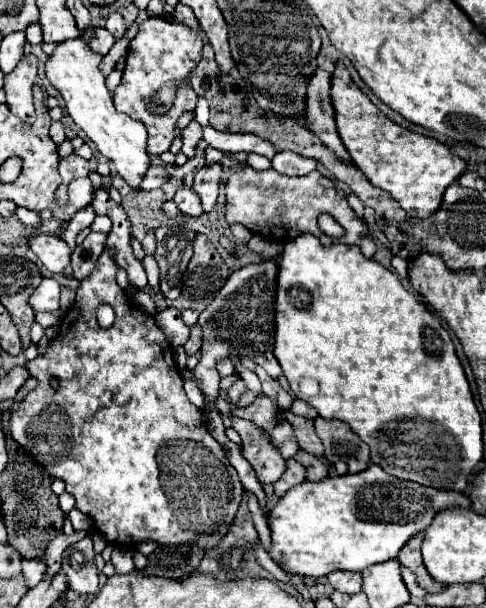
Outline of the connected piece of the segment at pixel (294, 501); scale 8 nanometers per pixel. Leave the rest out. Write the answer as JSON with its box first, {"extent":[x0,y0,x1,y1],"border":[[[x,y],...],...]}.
{"extent":[268,464,470,576],"border":[[[372,464],[364,472],[346,474],[346,476],[328,476],[318,482],[302,482],[290,488],[270,510],[268,526],[272,530],[272,548],[270,556],[288,572],[300,576],[326,576],[334,570],[352,570],[362,572],[364,568],[394,560],[404,544],[424,532],[432,518],[446,508],[470,508],[470,500],[464,492],[454,490],[436,490],[428,486],[420,486],[414,482],[406,482],[394,476],[388,476],[380,466]]]}

